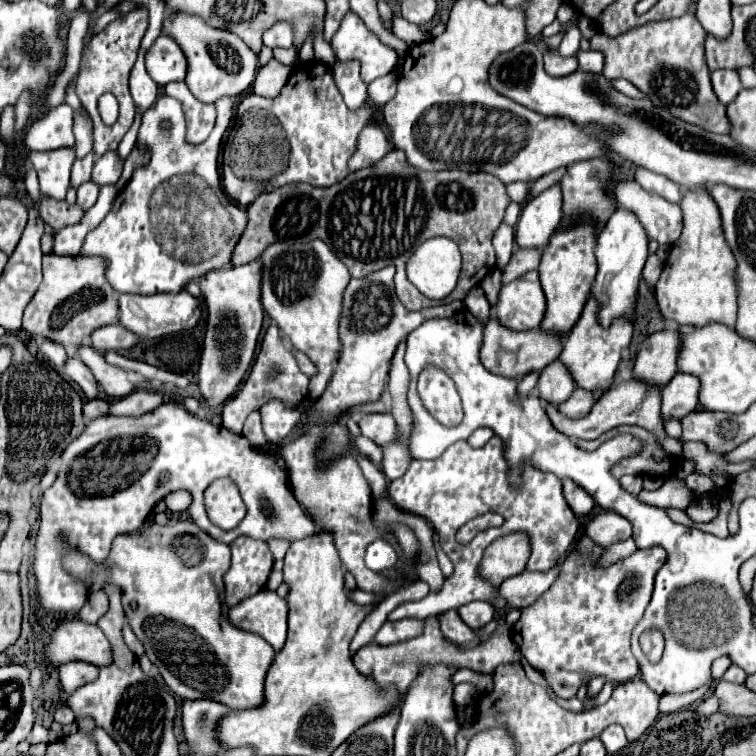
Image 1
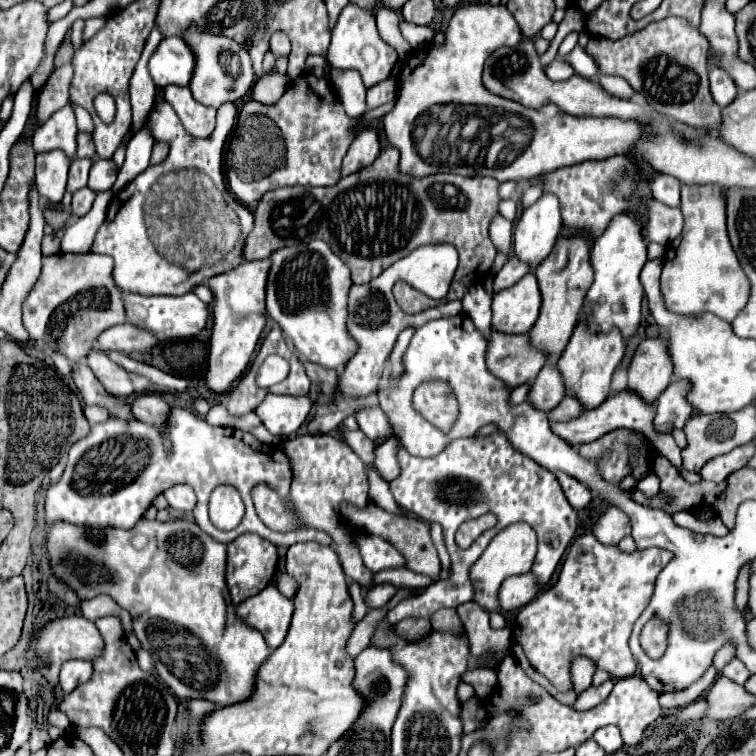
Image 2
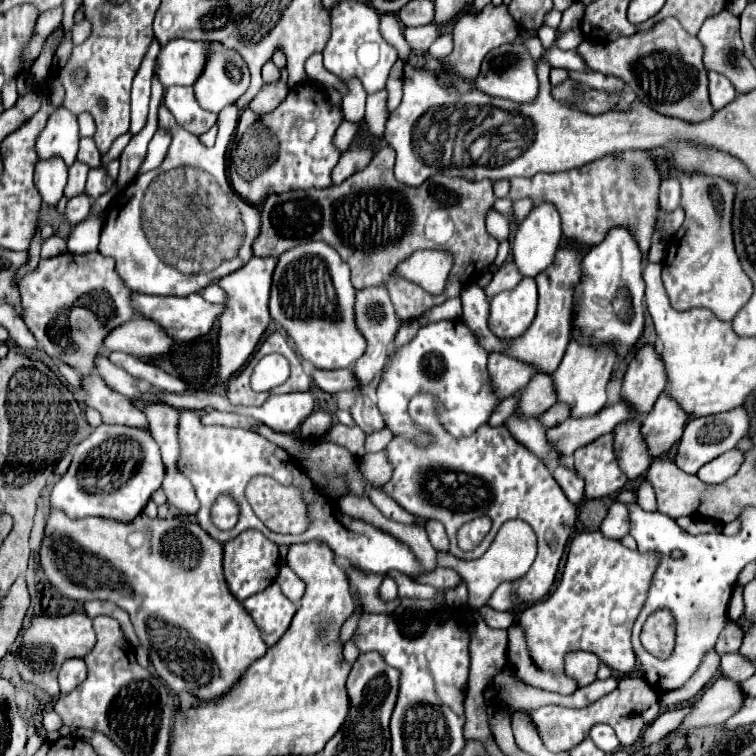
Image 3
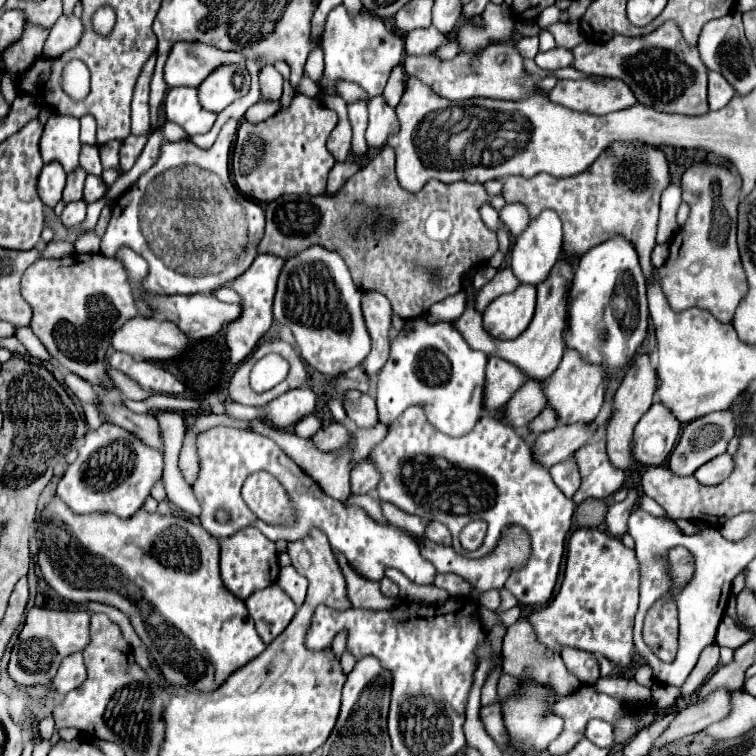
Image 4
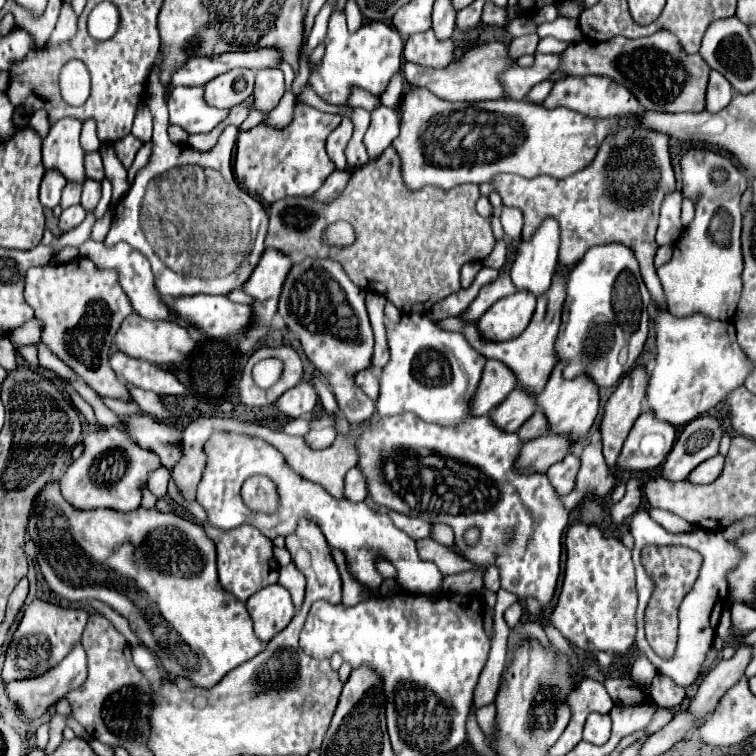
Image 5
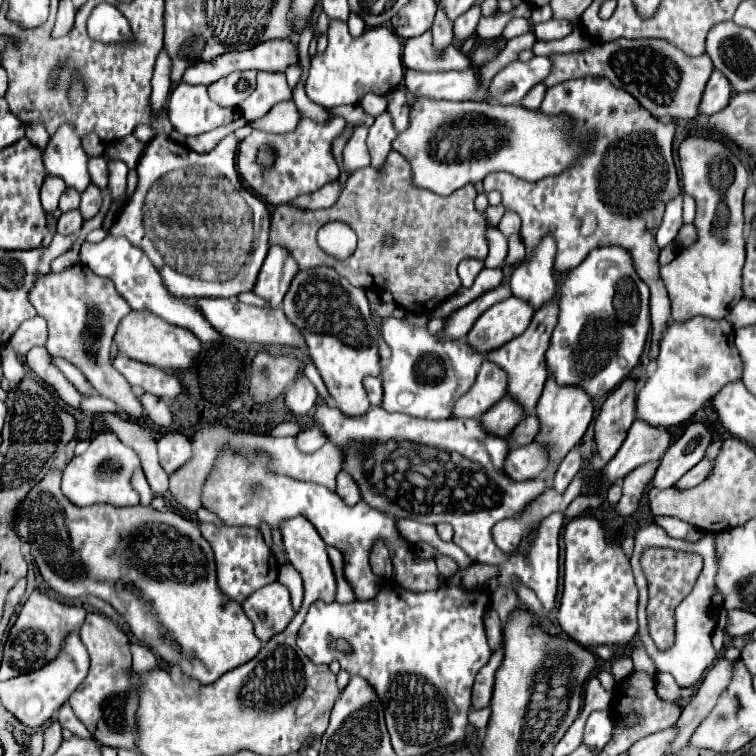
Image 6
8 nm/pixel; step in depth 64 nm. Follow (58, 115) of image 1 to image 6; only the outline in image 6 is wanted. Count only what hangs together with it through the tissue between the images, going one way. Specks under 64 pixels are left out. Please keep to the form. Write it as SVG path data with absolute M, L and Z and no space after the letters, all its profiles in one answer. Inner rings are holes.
M70 124L60 126L50 138L44 152L44 166L48 174L62 178L66 186L78 188L78 192L84 192L92 182L88 174L88 154Z

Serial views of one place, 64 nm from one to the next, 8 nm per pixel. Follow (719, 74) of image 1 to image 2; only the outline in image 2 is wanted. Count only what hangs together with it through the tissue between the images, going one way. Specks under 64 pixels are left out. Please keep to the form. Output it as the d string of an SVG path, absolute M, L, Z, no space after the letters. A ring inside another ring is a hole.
M712 68L710 70L710 92L712 92L712 98L718 106L728 106L736 94L738 94L738 88L734 84L734 80L720 68Z

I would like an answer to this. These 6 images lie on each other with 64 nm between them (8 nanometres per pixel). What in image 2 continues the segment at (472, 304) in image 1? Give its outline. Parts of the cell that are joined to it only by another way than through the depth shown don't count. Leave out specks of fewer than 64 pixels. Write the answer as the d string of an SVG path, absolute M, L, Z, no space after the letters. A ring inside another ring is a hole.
M474 284L468 288L468 292L462 298L464 312L472 318L476 328L480 328L482 336L486 336L486 342L490 340L490 327L492 319L492 296L484 290L482 284Z

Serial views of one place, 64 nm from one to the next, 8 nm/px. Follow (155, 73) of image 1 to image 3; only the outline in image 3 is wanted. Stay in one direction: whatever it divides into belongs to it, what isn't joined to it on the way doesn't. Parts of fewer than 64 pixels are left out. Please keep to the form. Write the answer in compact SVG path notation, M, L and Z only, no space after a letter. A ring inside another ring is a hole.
M170 40L158 54L156 70L158 78L164 88L168 86L192 86L194 80L200 78L200 72L204 70L204 64L208 62L208 46L204 42L192 42L192 40Z

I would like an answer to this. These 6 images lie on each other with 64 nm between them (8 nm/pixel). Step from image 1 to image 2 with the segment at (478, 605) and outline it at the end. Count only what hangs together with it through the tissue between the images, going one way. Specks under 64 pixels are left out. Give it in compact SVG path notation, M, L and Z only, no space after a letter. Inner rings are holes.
M476 602L458 606L458 616L470 640L470 658L474 666L498 668L506 650L510 650L512 630L492 630L488 624L488 610L480 608Z

